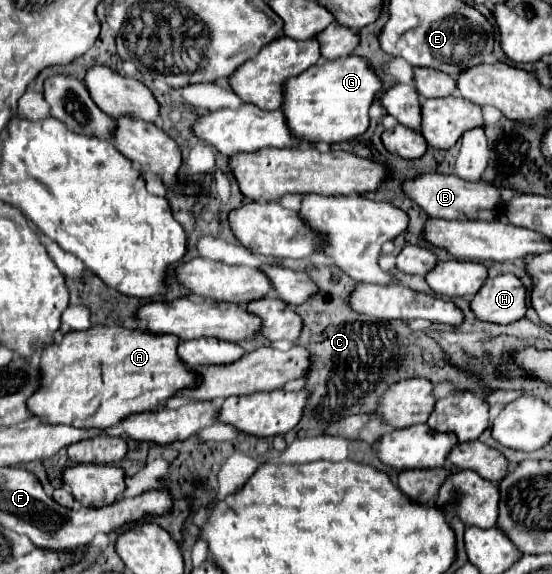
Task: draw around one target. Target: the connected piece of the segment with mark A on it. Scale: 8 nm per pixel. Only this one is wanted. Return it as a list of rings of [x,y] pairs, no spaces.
[[[90,326],[82,332],[66,332],[60,344],[48,344],[42,352],[42,388],[28,400],[28,408],[46,424],[114,426],[130,414],[156,410],[184,386],[196,384],[196,376],[178,360],[176,336],[134,332],[118,326]]]

